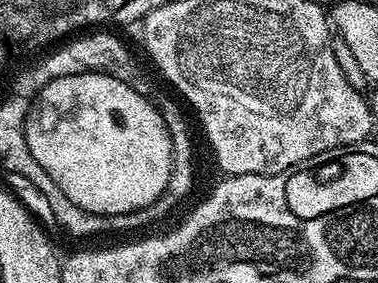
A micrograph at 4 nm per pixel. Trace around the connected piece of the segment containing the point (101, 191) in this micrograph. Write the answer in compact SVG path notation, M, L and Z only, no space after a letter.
M104 72L54 78L54 82L31 101L24 133L26 146L30 146L30 154L34 154L34 162L38 162L38 166L58 182L62 194L66 194L74 206L93 212L95 216L137 212L139 208L153 204L170 182L172 143L162 114L158 114L148 97Z

